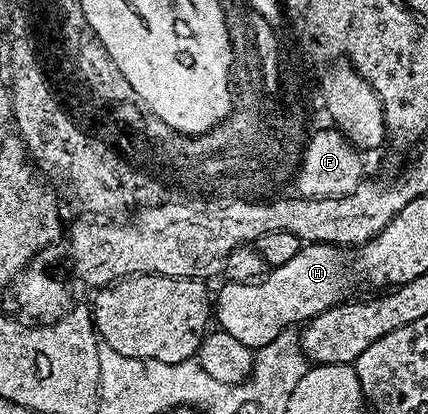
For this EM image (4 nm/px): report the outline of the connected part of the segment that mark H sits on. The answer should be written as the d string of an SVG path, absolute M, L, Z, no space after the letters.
M329 243L304 244L286 265L272 268L256 283L224 282L215 297L215 319L218 326L250 349L268 346L283 330L334 307L343 298L347 267L339 259L340 252Z

